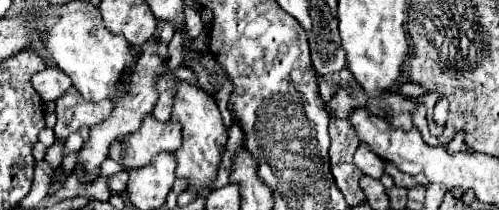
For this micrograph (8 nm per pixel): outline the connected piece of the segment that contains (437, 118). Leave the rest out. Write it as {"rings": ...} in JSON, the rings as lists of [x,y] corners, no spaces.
{"rings":[[[442,97],[435,105],[433,110],[433,120],[438,125],[444,125],[448,117],[448,100]]]}

